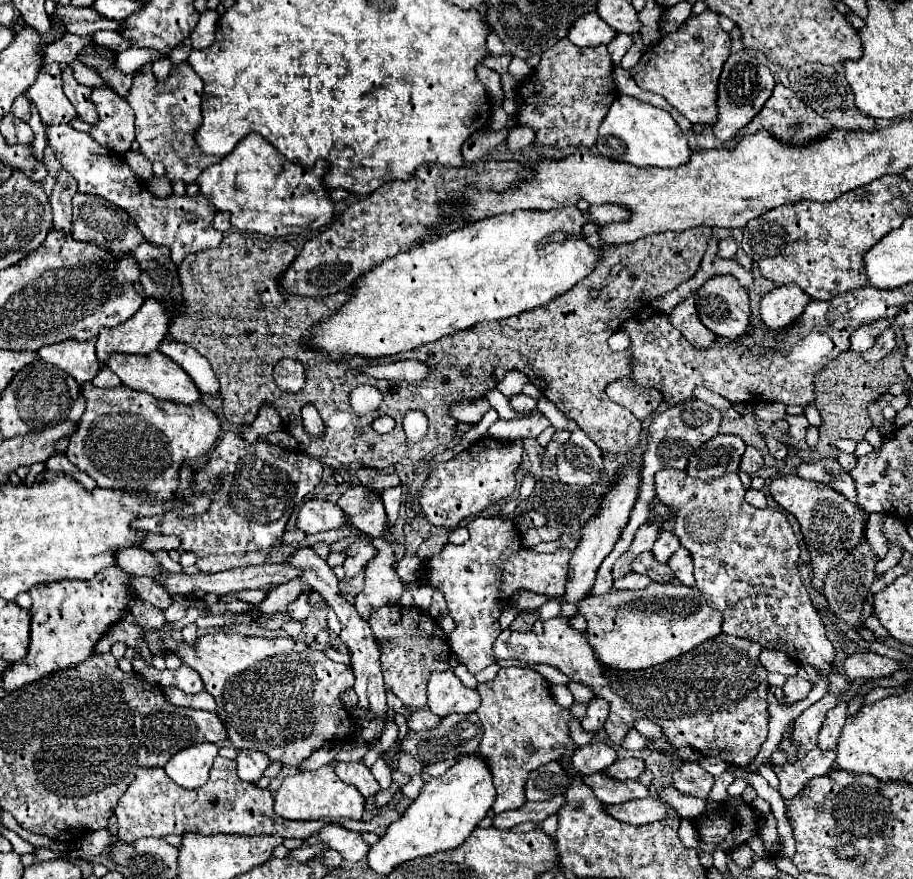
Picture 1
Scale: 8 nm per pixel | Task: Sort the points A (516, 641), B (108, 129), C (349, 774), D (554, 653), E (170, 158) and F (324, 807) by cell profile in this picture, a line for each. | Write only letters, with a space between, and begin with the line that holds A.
A D
B
C
E
F

